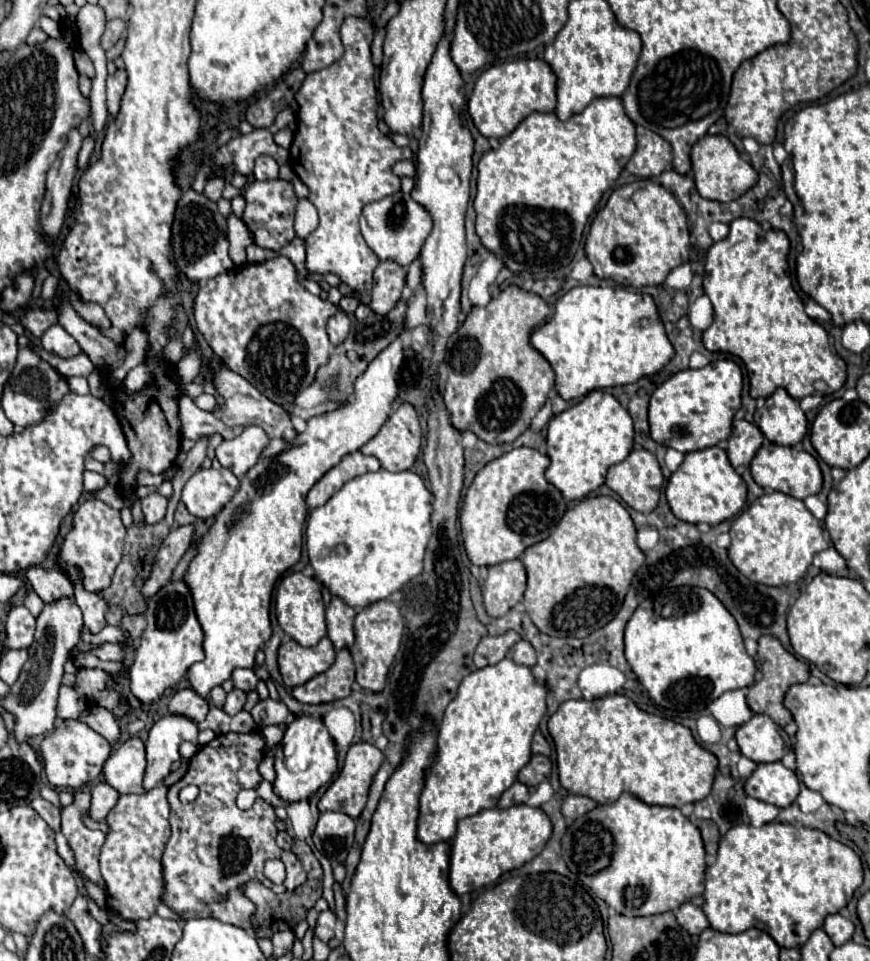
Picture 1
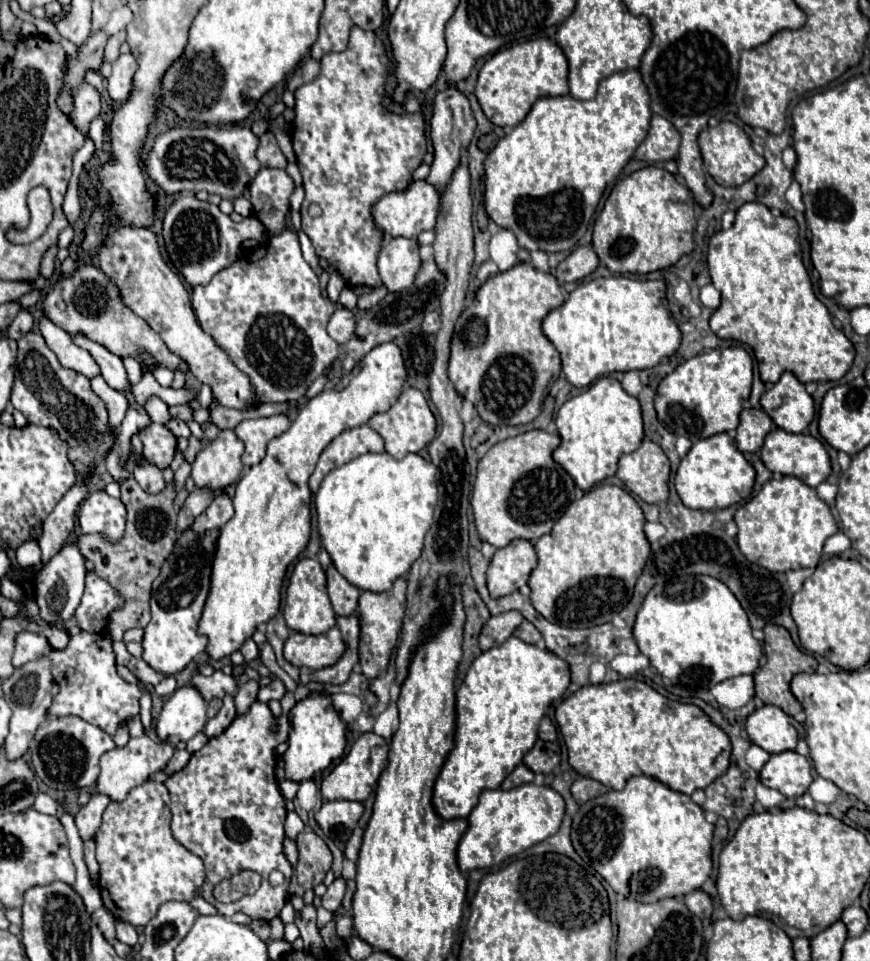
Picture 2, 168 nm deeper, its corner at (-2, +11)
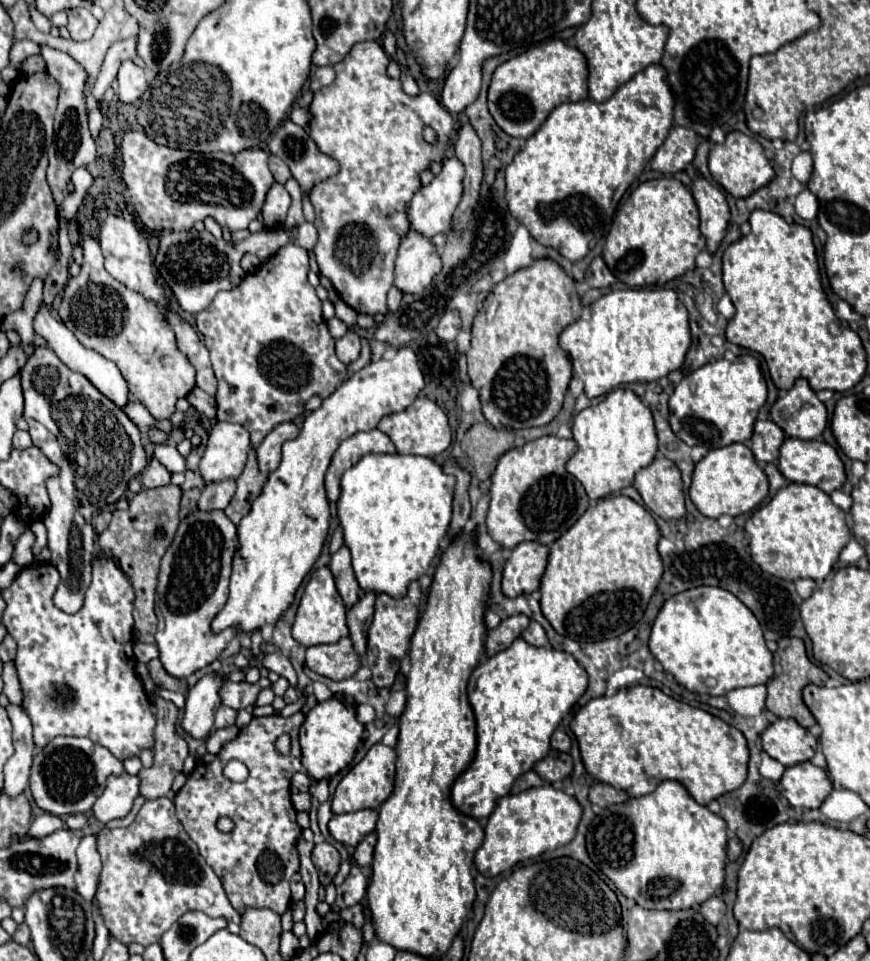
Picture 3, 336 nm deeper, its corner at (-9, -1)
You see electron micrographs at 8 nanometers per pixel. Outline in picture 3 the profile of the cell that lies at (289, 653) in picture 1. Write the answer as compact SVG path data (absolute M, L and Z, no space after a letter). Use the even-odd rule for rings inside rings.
M341 638L335 644L309 646L305 656L305 666L309 666L313 672L325 678L345 680L359 670L361 660L353 650L351 638Z

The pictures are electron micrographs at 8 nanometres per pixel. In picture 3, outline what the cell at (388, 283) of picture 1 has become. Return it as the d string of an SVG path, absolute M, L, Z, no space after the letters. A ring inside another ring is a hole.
M409 230L397 254L395 286L405 294L423 292L439 272L441 258L435 244L417 230Z

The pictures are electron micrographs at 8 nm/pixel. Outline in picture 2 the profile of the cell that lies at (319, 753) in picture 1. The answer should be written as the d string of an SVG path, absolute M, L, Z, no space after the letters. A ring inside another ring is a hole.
M308 696L290 710L290 736L288 750L284 752L286 778L294 782L304 782L326 770L336 758L344 754L346 746L346 724L340 720L338 712L332 708L330 696Z

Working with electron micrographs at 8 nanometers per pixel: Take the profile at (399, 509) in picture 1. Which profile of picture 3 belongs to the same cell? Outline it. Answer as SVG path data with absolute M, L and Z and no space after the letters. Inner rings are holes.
M367 454L351 470L345 472L341 480L341 498L337 502L339 522L345 532L345 544L353 556L355 578L365 592L389 594L393 598L403 598L407 586L419 576L427 574L431 560L439 552L453 504L455 476L443 472L443 468L427 456L403 456L403 454Z

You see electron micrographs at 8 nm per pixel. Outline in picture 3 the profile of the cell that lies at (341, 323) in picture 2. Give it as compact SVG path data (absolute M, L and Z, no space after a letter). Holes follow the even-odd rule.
M349 330L341 340L337 340L337 358L343 364L351 364L359 358L361 352L361 342L359 342L359 334L355 330Z

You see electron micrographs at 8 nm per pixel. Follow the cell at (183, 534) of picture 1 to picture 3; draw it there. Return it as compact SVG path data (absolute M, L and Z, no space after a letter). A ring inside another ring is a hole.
M221 480L221 482L211 482L203 488L201 498L197 502L199 508L203 510L215 510L215 508L227 508L235 494L235 480Z

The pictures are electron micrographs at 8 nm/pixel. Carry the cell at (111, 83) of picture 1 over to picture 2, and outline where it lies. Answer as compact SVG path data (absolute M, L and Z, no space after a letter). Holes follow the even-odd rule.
M120 54L116 62L112 62L112 74L108 78L108 94L116 102L124 102L132 90L132 76L136 72L136 60L132 54Z

